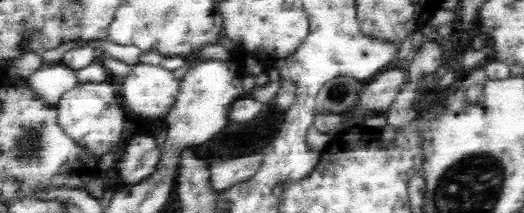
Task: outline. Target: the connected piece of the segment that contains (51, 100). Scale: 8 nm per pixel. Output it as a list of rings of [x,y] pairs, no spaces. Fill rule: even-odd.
[[[60,63],[40,65],[32,74],[22,78],[24,88],[44,106],[55,106],[65,91],[76,85],[75,72]]]

